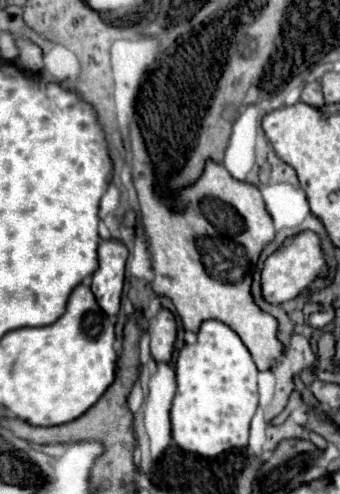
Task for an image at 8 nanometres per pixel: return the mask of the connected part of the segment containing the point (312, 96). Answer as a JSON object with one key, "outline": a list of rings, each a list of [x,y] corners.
{"outline":[[[306,82],[304,84],[302,102],[312,104],[316,108],[320,108],[320,104],[324,104],[324,98],[322,98],[322,92],[320,92],[320,82]]]}

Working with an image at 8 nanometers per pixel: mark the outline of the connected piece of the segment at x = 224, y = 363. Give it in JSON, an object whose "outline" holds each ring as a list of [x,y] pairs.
{"outline":[[[218,320],[202,322],[196,344],[184,344],[176,358],[176,396],[172,404],[172,442],[186,452],[194,452],[204,458],[214,458],[230,448],[244,448],[248,444],[250,420],[258,408],[258,386],[256,386],[258,368],[240,340],[240,336]]]}

